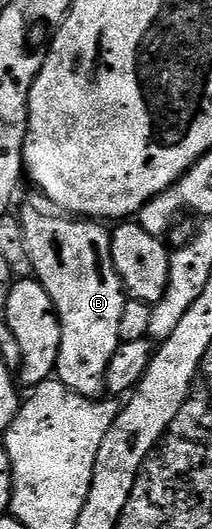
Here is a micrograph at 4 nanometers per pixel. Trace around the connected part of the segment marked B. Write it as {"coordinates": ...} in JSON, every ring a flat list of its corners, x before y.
{"coordinates":[[28,209,18,217,24,228,25,249,33,265,35,280,44,284,60,317,62,347,58,351,55,376,70,391,83,397,100,399,106,393,104,380,106,371,110,367,110,359,114,359,114,355,122,349,120,328,126,304,126,290,114,267,111,232,96,219,73,219,68,215,56,216,60,217,51,217,48,213]]}

